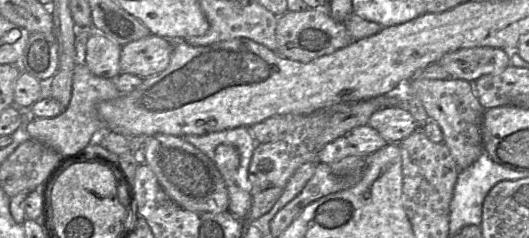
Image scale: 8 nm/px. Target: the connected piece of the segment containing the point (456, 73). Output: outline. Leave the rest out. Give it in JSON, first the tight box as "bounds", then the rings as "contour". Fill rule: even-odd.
{"bounds":[438,47,510,83],"contour":[[[476,47],[447,53],[438,63],[450,77],[473,83],[483,75],[502,72],[510,65],[510,57],[500,48]]]}

